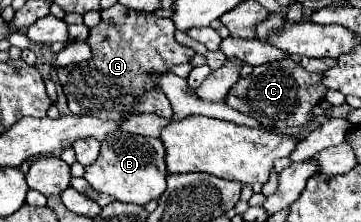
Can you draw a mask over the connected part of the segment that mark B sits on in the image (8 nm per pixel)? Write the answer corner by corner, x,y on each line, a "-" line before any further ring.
115,131
107,135
107,139
101,143
99,157
93,165
85,167
85,179
89,185
99,191
115,197
117,201
123,203
137,203
145,205
151,199
161,197
165,191
165,177
167,177
167,167
165,167
165,149
161,145
161,139
151,139
151,137
139,137
123,131

